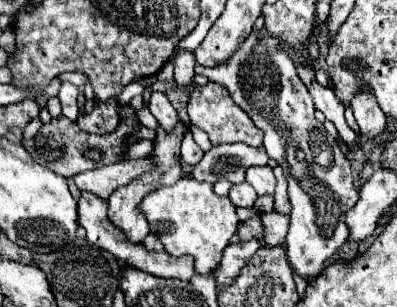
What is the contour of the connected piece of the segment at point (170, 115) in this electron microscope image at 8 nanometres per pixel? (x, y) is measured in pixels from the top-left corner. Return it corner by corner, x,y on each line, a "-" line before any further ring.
154,91
152,97
150,97
150,101
148,101
148,107
150,107
150,113
156,117
156,121
160,123
162,129
170,131
170,129
174,129
174,125
178,125
180,117
178,117
176,109
170,105
166,93

